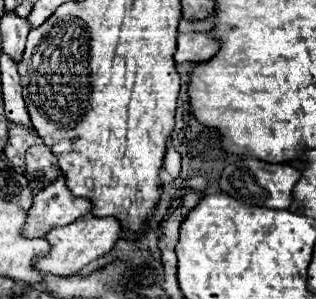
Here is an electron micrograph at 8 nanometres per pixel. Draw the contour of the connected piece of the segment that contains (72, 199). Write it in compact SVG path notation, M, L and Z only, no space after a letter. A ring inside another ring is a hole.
M61 174L53 184L35 194L33 206L25 222L25 236L45 236L55 226L67 226L91 212L87 198L77 198L69 192L65 176Z

